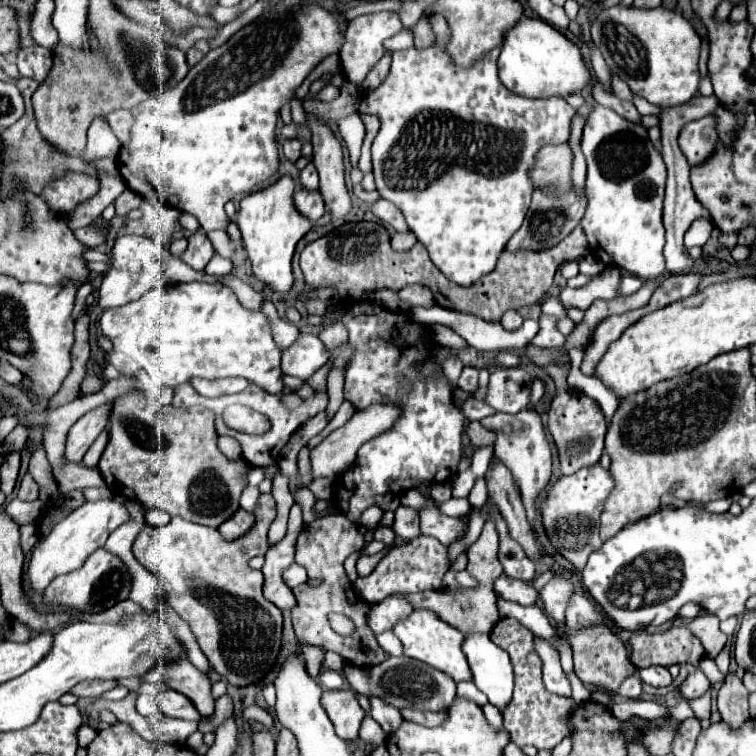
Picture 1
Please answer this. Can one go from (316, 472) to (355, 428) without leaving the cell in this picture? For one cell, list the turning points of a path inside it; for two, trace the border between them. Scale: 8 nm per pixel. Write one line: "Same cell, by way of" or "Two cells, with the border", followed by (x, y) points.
Same cell, by way of (343, 454)

